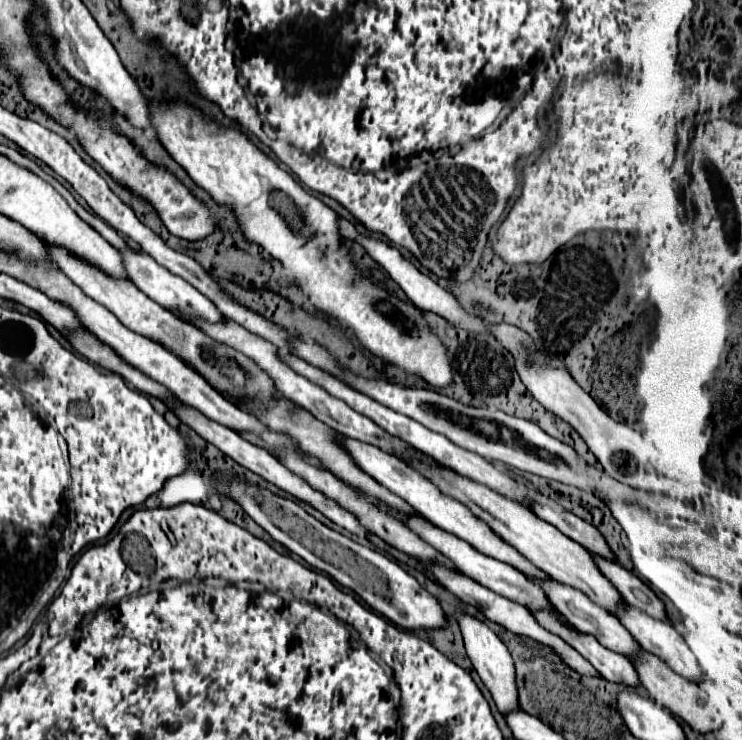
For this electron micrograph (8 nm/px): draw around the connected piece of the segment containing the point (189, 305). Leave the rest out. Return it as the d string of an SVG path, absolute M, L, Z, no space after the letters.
M129 247L127 249L119 249L119 255L121 255L121 259L123 259L123 267L125 267L125 271L127 271L127 277L147 295L147 297L151 297L153 301L157 301L159 305L163 305L163 307L167 307L167 309L171 309L171 307L177 307L177 309L181 309L187 317L191 317L191 319L205 319L205 321L211 321L211 323L215 323L215 321L221 321L223 319L223 315L215 309L215 305L211 303L211 301L207 301L207 297L205 295L201 295L193 285L189 285L185 279L181 279L181 277L177 277L177 275L173 275L171 271L167 271L163 265L159 265L151 255L147 255L147 253L141 253L141 251L131 251Z

